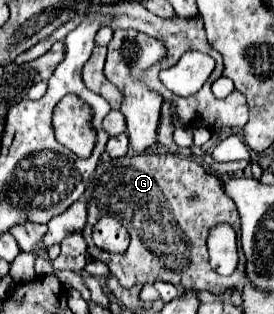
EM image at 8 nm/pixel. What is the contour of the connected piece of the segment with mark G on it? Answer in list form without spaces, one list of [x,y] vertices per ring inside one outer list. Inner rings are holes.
[[[149,152],[121,156],[97,166],[97,178],[89,186],[85,198],[89,206],[89,220],[83,228],[87,252],[91,258],[105,262],[123,288],[161,280],[195,292],[207,290],[211,294],[231,294],[245,286],[243,254],[239,268],[227,278],[217,276],[209,266],[205,240],[211,226],[227,222],[233,228],[239,228],[239,212],[233,200],[223,194],[223,182],[205,172],[197,162],[173,154]],[[101,216],[117,218],[127,228],[131,246],[123,254],[109,254],[93,244],[91,232]]]

